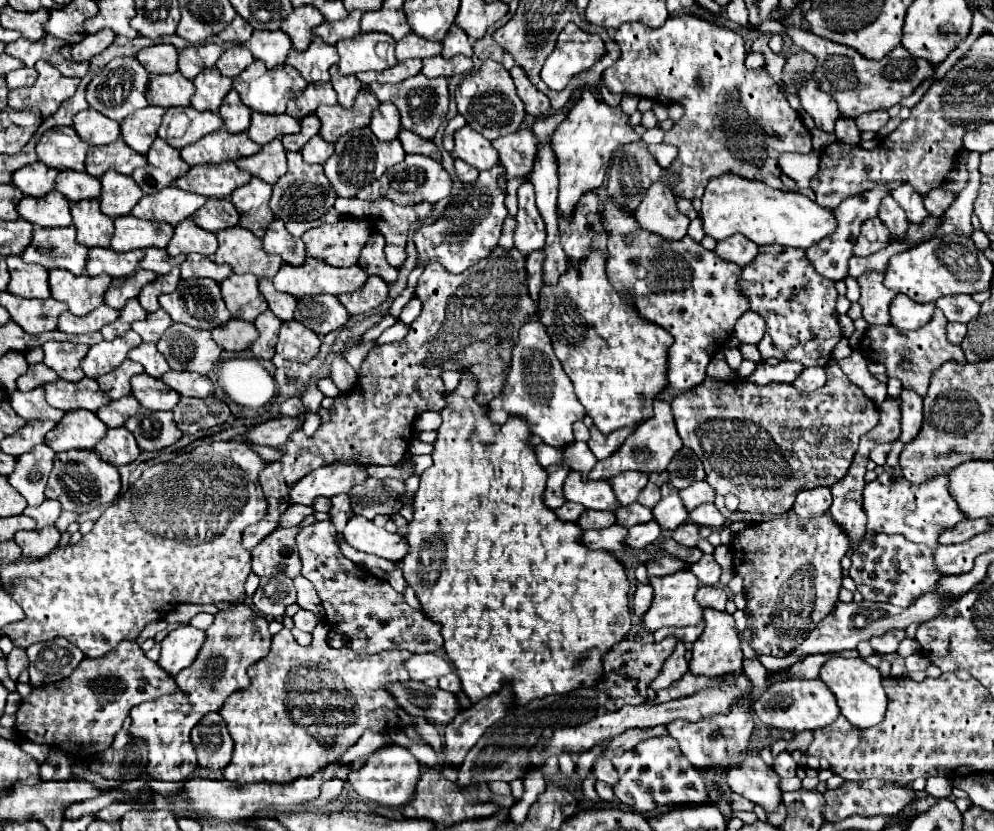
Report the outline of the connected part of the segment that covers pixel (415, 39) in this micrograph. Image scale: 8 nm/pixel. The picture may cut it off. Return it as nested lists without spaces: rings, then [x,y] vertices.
[[[408,33],[404,39],[400,39],[396,43],[396,59],[398,61],[404,61],[408,57],[418,57],[418,59],[434,57],[434,55],[440,55],[440,51],[442,51],[442,43],[422,39],[416,33]]]

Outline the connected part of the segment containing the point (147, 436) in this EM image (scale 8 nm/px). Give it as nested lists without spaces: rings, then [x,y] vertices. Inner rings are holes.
[[[140,407],[124,427],[134,435],[142,451],[162,451],[182,437],[182,431],[174,425],[172,411],[150,411]]]

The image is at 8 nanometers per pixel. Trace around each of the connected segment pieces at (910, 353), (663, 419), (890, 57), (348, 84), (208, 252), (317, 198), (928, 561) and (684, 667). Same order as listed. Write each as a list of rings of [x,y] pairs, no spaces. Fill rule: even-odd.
[[[940,309],[934,311],[932,319],[916,329],[916,331],[910,331],[910,333],[902,333],[902,331],[896,331],[892,325],[874,325],[866,331],[864,339],[860,341],[860,353],[868,359],[868,361],[878,361],[878,363],[884,363],[888,367],[888,377],[898,377],[902,381],[902,387],[904,389],[910,389],[910,391],[916,391],[918,395],[926,395],[928,391],[928,385],[930,385],[930,377],[932,373],[946,361],[958,361],[958,363],[966,363],[964,359],[964,353],[960,347],[956,345],[950,345],[946,341],[946,317]],[[902,359],[908,359],[912,363],[912,367],[906,371],[900,367]]]
[[[654,401],[654,417],[648,423],[642,423],[630,437],[624,441],[624,445],[606,461],[598,461],[596,467],[590,471],[590,479],[610,479],[624,471],[640,471],[640,473],[662,473],[666,471],[666,465],[676,455],[676,451],[682,447],[682,439],[676,433],[676,425],[670,413],[668,401]]]
[[[778,23],[778,33],[790,35],[790,39],[802,47],[804,51],[812,53],[816,57],[816,71],[814,79],[818,79],[820,89],[828,95],[832,95],[838,103],[840,115],[856,119],[862,113],[872,113],[880,109],[890,109],[892,105],[900,103],[902,97],[908,97],[926,77],[932,77],[934,65],[928,61],[910,57],[904,47],[896,47],[892,53],[888,53],[882,61],[866,59],[858,51],[838,45],[832,41],[826,41],[822,37],[814,37],[810,31],[790,27],[786,23]]]
[[[334,65],[334,69],[330,69],[330,75],[332,75],[330,83],[332,83],[332,87],[334,87],[336,95],[338,95],[338,103],[340,103],[342,107],[354,105],[354,97],[358,95],[360,85],[362,85],[362,83],[358,81],[358,77],[356,77],[356,75],[342,75],[342,73],[338,71],[338,65]]]
[[[192,219],[182,221],[174,229],[174,237],[170,239],[170,245],[166,247],[166,251],[172,257],[178,253],[200,253],[200,255],[212,257],[216,253],[216,249],[218,249],[216,235],[200,229],[198,225],[194,225]]]
[[[288,153],[288,171],[274,185],[274,193],[270,199],[272,213],[282,221],[314,221],[328,213],[328,209],[338,199],[334,187],[324,175],[322,165],[308,165],[300,153]]]
[[[876,535],[866,539],[852,555],[852,567],[848,571],[856,589],[864,595],[866,601],[874,603],[892,603],[898,607],[914,605],[926,593],[932,593],[938,581],[944,577],[934,563],[934,549],[906,541],[902,535]]]
[[[678,641],[676,651],[666,659],[660,675],[654,679],[654,683],[650,685],[652,689],[664,689],[668,685],[672,685],[674,681],[678,681],[686,671],[688,671],[688,661],[684,659],[684,643]]]

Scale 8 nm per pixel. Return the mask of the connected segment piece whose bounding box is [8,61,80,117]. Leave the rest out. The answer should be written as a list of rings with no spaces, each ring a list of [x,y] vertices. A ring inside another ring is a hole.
[[[38,61],[34,65],[34,69],[38,71],[38,79],[32,87],[22,87],[22,89],[14,89],[8,93],[8,107],[12,109],[38,109],[44,117],[48,117],[50,113],[54,113],[58,109],[58,105],[70,97],[76,87],[78,81],[76,77],[66,77],[62,75],[58,69],[54,69],[50,63],[46,61]]]

